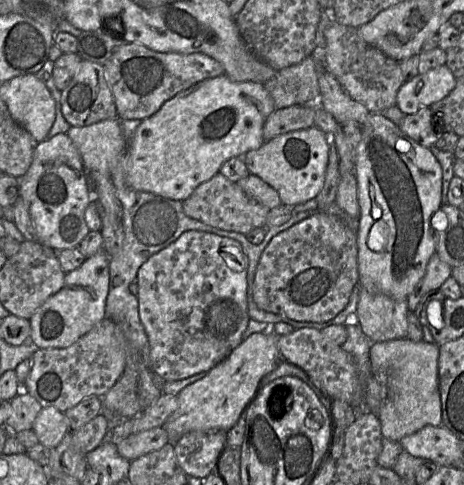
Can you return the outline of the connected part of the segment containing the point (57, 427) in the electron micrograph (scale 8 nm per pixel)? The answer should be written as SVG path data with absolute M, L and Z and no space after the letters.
M54 407L43 408L32 429L39 442L49 449L55 449L65 435L71 431L66 414Z

